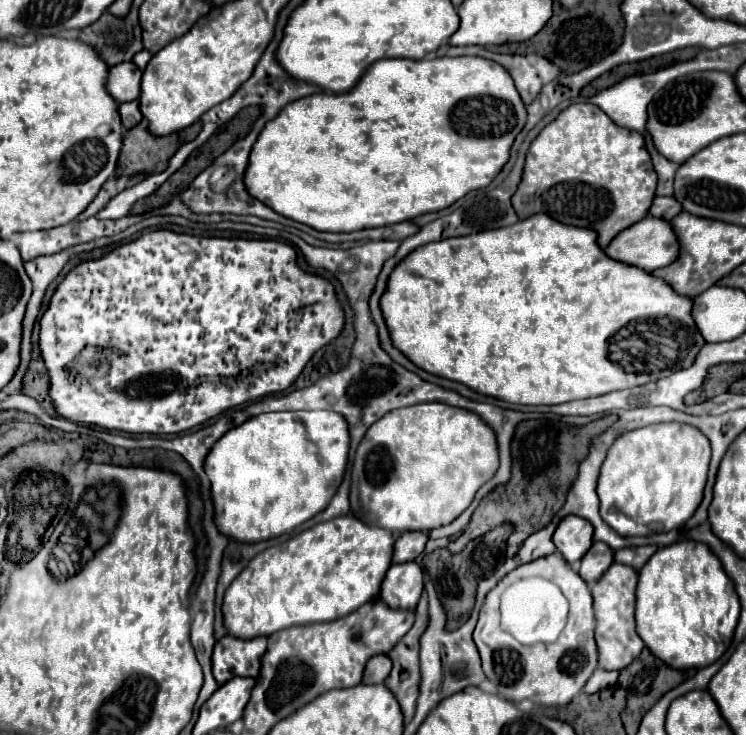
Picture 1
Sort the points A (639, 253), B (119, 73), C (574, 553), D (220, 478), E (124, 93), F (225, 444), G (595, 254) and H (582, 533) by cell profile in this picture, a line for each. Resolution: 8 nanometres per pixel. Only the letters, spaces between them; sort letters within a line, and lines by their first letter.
A
B E
C H
D F
G

